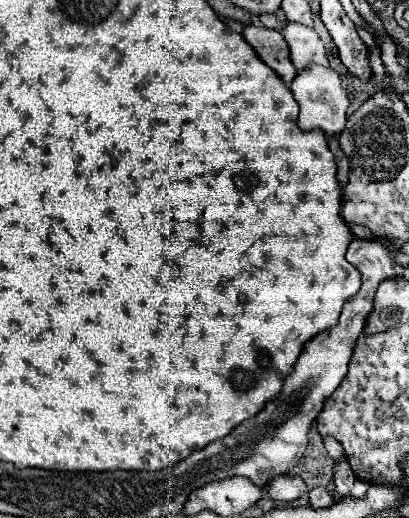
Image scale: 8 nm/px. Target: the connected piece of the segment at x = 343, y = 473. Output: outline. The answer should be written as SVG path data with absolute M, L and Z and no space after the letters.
M341 460L341 462L335 464L335 468L333 468L333 480L335 480L335 486L337 486L339 496L349 496L355 479L356 476L347 460Z

